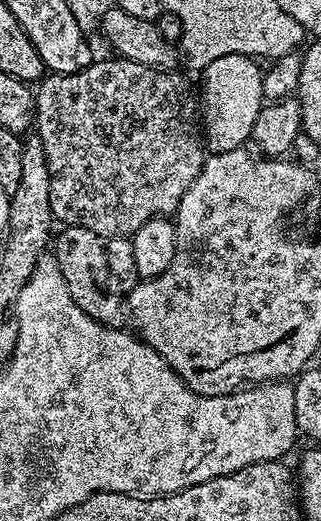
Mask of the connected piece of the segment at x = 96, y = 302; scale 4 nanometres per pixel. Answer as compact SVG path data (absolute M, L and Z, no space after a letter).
M64 226L61 231L54 238L54 253L58 268L70 288L70 296L74 296L74 304L78 304L78 308L82 308L86 316L98 320L104 326L123 327L126 322L126 306L121 295L111 289L103 290L92 279L92 273L103 275L106 270L105 239L90 232L90 228L81 226Z

